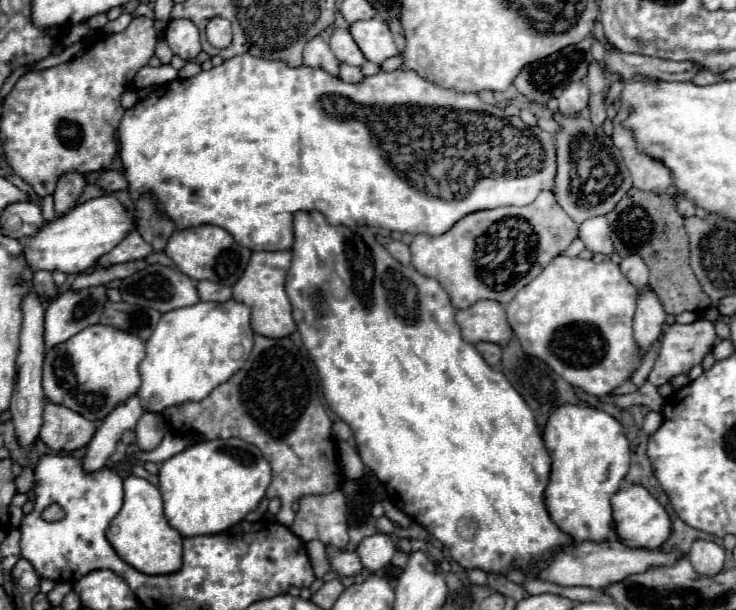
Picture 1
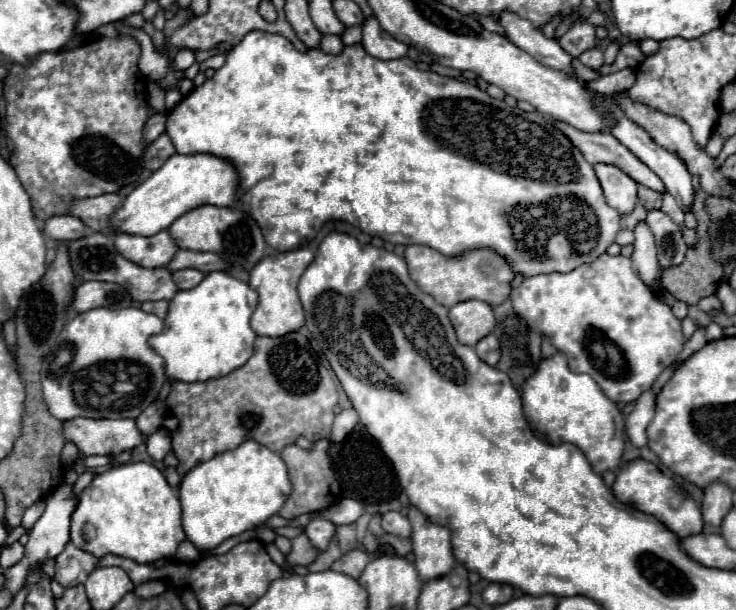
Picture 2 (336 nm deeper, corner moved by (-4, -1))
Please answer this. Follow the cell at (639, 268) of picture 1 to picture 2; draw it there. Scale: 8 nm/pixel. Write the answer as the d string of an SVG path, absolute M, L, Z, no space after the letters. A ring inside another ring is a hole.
M650 210L646 216L646 222L656 238L660 266L664 268L664 266L680 264L688 248L686 242L682 240L680 228L662 210Z

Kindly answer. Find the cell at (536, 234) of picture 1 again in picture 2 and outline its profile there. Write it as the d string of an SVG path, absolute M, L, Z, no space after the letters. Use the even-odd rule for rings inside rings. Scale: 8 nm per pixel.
M414 244L414 246L406 246L404 258L408 262L410 276L420 286L420 290L434 296L436 302L440 302L446 308L452 308L454 304L466 302L472 298L484 300L490 306L498 306L504 300L508 300L510 290L512 290L510 284L516 276L510 262L488 248L468 250L460 256L444 256L438 250L432 250L430 246Z

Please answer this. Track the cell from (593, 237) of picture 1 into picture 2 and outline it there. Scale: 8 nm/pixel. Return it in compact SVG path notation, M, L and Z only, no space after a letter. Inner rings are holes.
M596 164L594 172L596 172L596 178L598 178L598 182L604 190L604 198L608 202L608 206L618 210L620 216L630 214L636 206L636 188L638 188L638 184L632 182L632 178L616 166Z

